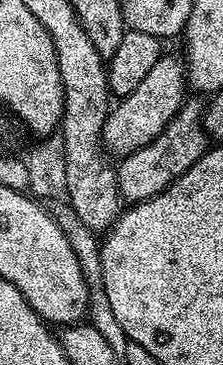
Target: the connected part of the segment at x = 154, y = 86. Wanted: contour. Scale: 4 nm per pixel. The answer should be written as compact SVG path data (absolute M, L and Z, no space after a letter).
M164 53L160 61L152 65L148 77L144 77L144 81L140 81L132 93L121 96L116 105L111 106L110 116L104 121L102 130L102 142L107 152L115 151L118 157L131 155L136 149L153 141L176 118L188 92L186 68L179 56L178 59L170 53Z

